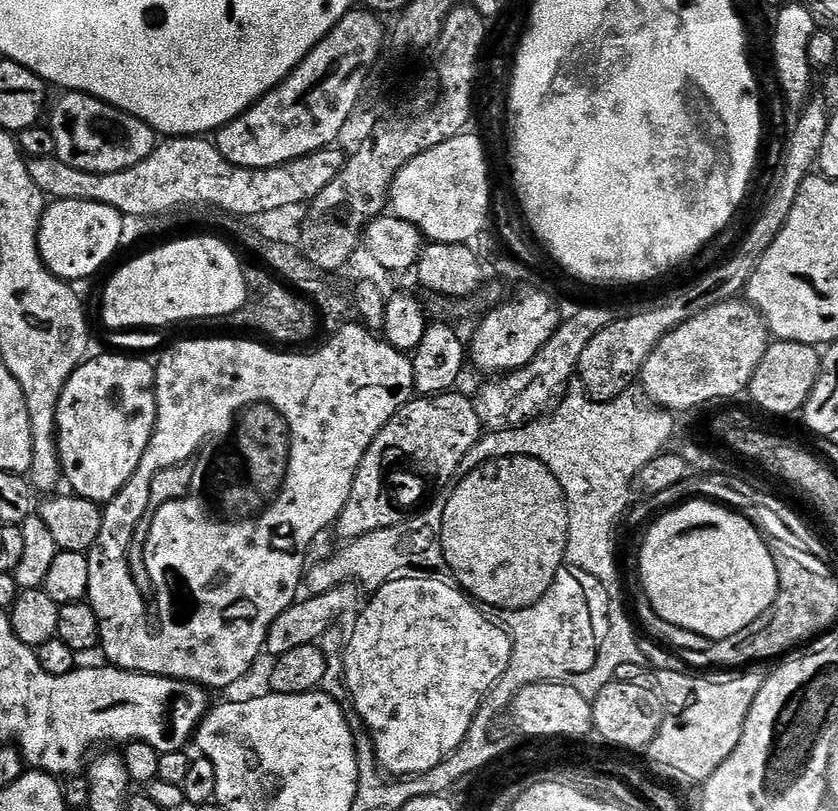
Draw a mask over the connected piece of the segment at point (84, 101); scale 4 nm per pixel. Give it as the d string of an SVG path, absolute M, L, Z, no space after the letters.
M68 92L61 96L64 97L57 102L55 109L50 112L50 124L58 124L58 120L60 120L60 124L64 126L66 110L68 110L68 116L82 118L82 120L76 120L76 124L78 124L76 130L60 128L60 132L66 132L70 136L72 144L76 144L78 150L82 150L82 154L80 152L78 154L64 154L64 157L60 159L62 162L66 162L66 165L74 167L75 170L96 172L102 175L114 174L116 171L124 171L128 167L137 166L157 148L158 133L146 121L138 119L134 114L123 112L121 108L116 108L113 104L108 104L96 96L87 96L84 92Z

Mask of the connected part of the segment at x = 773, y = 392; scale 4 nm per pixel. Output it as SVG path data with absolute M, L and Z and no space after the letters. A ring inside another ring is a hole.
M789 340L769 343L766 354L762 354L762 362L758 362L758 370L754 370L752 380L748 383L747 395L752 395L753 402L764 412L773 412L776 416L788 416L791 412L799 413L814 390L814 382L820 373L820 357L821 353L810 344Z

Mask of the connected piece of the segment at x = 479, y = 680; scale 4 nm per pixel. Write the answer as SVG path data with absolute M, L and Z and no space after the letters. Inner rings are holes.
M401 575L393 578L384 587L371 593L372 601L364 608L364 613L356 620L356 629L350 632L350 644L344 652L344 681L347 695L352 695L352 704L356 707L358 715L364 719L364 724L370 731L376 732L372 740L376 743L376 760L385 773L393 772L396 778L409 778L420 776L428 772L432 767L442 763L449 753L455 752L456 748L468 737L470 726L478 714L478 710L484 704L484 699L491 694L493 688L499 684L500 679L506 674L506 670L512 666L511 652L512 639L503 627L494 619L483 616L479 612L471 596L461 590L455 583L447 584L436 576L408 576Z

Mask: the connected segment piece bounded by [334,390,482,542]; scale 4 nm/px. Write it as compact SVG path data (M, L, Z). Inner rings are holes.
M449 390L440 395L421 395L411 399L397 410L393 419L377 434L357 468L349 500L334 524L334 531L342 538L341 541L353 541L368 533L402 523L406 519L423 517L429 511L427 508L436 500L436 492L432 488L447 489L453 483L454 477L461 471L460 463L464 456L482 437L481 418L476 411L473 397L463 396L458 391ZM390 469L392 499L384 496L386 474ZM416 476L424 476L424 484L428 488L408 488L408 484L415 482Z

